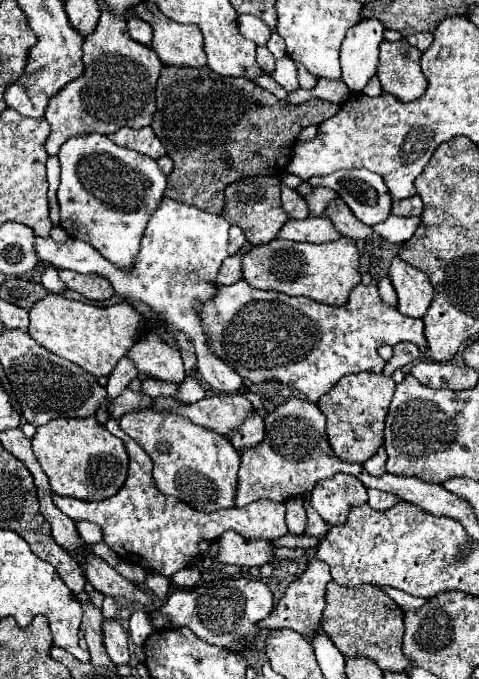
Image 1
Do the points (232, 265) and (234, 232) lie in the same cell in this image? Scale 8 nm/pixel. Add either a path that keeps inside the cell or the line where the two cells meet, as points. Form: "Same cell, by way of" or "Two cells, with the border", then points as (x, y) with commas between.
Two cells, with the border (228, 256), (233, 256), (239, 253), (239, 251), (246, 245), (247, 242)

